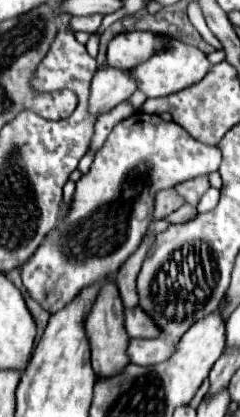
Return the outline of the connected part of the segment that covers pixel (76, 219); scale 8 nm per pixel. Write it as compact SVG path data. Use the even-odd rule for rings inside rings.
M143 112L121 120L95 154L89 172L77 182L67 214L59 218L57 228L45 236L35 256L19 266L23 286L33 300L49 314L55 314L67 306L81 288L117 272L137 250L153 222L151 212L159 190L173 188L195 176L211 174L219 164L219 146L207 146L195 140L175 122L165 122L161 116Z

